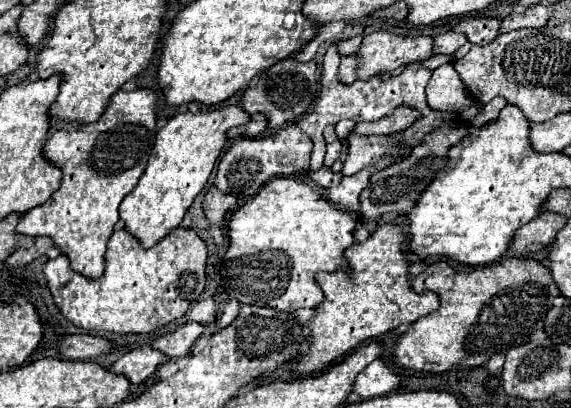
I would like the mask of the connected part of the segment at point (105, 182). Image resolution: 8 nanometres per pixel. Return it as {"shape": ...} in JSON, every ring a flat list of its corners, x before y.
{"shape":[[137,88,137,90,129,90,129,92,123,92,123,90,121,90,121,92,117,92,117,94,111,98,107,112,105,112,97,122,93,122,93,124,73,124,73,122,69,122,65,128,61,128,61,130,53,132,53,134,51,134,51,138,47,140,47,144,45,144,43,152,45,152,47,160,51,160,53,164,57,164,57,166,63,170,61,186,59,186,59,190,57,190,57,192,53,192,53,196,51,196,45,204,41,204,41,206,37,206,37,208,33,208,33,210,29,210,29,212,25,212,25,214,21,216,21,220,19,220,19,224,17,224,17,234,29,234,29,236,51,236,51,238,55,240,55,244,61,248,61,252,69,256,73,270,81,272,83,276,101,278,101,276,103,276,103,268,105,268,107,242,109,242,109,238,111,238,111,234,113,234,113,230,115,230,115,226,117,226,117,222,119,222,119,204,121,204,121,202,123,202,123,198,125,198,125,196,127,196,127,194,137,186,139,178,141,178,141,176,143,176,143,172,145,172,147,160,149,160,149,156,151,156,151,152,153,152,153,144,155,144,155,136,157,136,157,114,155,114,155,110,157,110,157,100,159,100,159,98,157,98,157,92,153,92,153,90,149,90,149,88]]}

